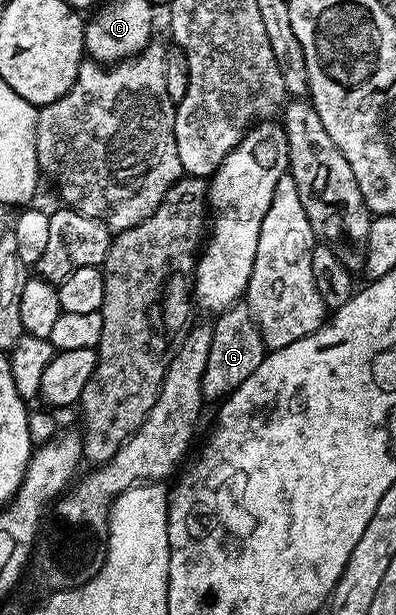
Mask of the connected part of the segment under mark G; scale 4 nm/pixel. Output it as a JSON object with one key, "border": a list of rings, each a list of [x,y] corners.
{"border":[[[237,303],[225,309],[211,322],[212,338],[210,339],[210,355],[206,358],[206,375],[202,375],[202,391],[209,402],[219,402],[233,393],[250,375],[254,375],[258,363],[266,356],[264,340],[260,328],[252,318],[247,304]]]}

